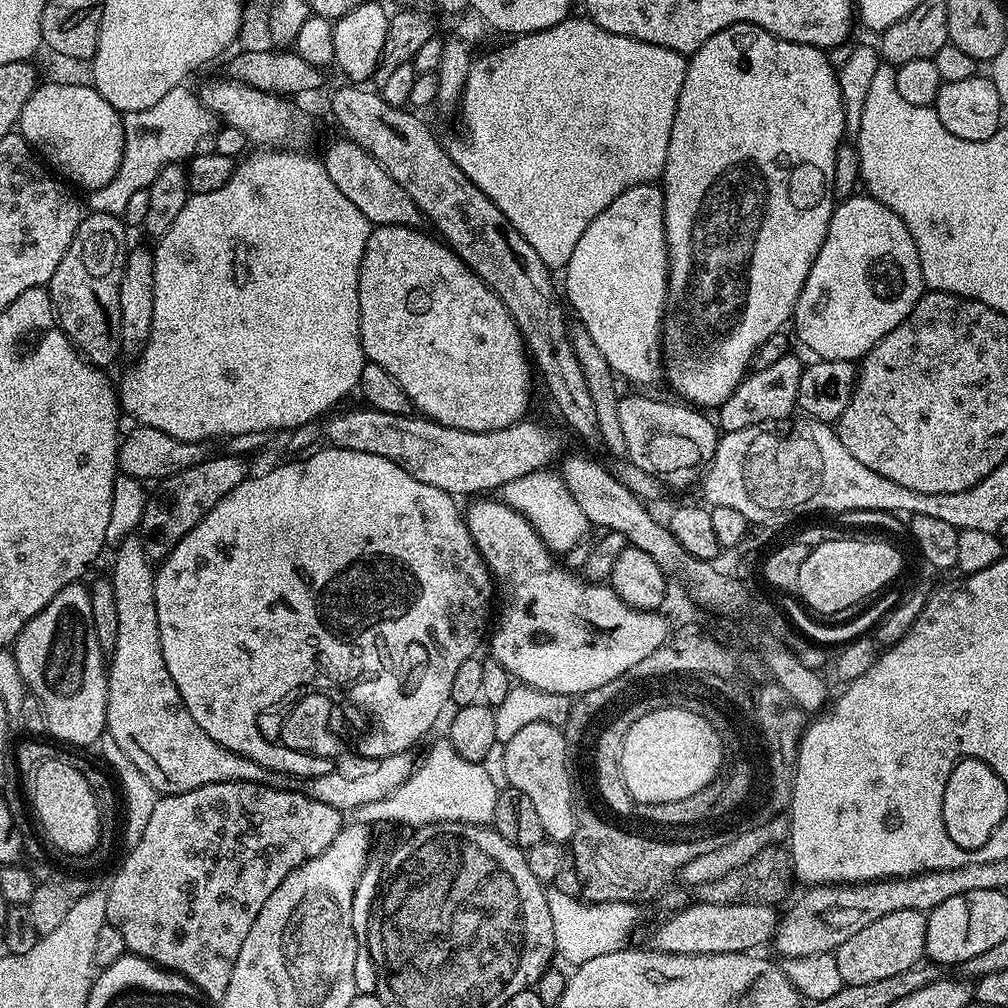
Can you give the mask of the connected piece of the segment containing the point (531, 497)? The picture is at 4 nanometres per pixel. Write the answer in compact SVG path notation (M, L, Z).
M559 471L532 472L510 481L502 488L502 499L505 504L518 510L518 514L522 514L530 526L534 526L544 545L554 554L574 551L579 546L580 539L590 531L586 514L582 514L578 502L570 498L570 490L566 490Z

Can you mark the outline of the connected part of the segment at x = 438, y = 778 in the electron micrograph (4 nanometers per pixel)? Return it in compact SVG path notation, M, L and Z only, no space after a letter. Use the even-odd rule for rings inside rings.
M440 742L421 760L419 757L402 786L395 788L386 798L366 802L361 808L355 809L354 820L355 823L369 826L380 824L383 820L388 824L409 824L412 830L423 824L437 824L447 820L488 826L494 814L496 793L483 764L466 762L466 758L462 758L462 754L458 754L448 743Z

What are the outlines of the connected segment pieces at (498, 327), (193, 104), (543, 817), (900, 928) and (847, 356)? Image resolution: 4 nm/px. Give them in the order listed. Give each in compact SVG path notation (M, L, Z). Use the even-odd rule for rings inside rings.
M381 224L373 227L366 242L358 278L360 341L365 357L402 386L417 413L444 427L482 432L523 421L529 415L528 391L534 368L514 318L448 244L431 240L420 230L407 224Z
M185 85L174 87L149 109L123 115L122 160L114 178L106 186L89 193L91 211L123 215L127 199L135 191L148 189L160 170L168 164L179 163L191 157L202 138L215 131L215 116L187 88Z
M531 722L530 725L519 729L509 741L503 743L505 748L505 768L506 778L511 787L522 790L526 798L530 798L537 812L539 820L542 822L542 830L549 841L559 843L564 836L568 837L571 832L571 813L568 807L568 777L563 767L563 749L567 737L562 734L561 729L554 724L546 722Z
M894 910L894 914L882 914L870 926L858 930L847 942L842 942L834 953L838 974L845 984L866 986L870 982L882 982L902 970L915 968L925 959L927 915L918 910Z
M853 194L833 207L826 238L822 246L815 249L810 274L806 274L802 294L798 294L791 323L796 324L797 338L813 352L813 357L856 362L907 318L925 291L918 246L914 246L914 238L910 238L906 222L902 222L890 206L882 206L874 197Z

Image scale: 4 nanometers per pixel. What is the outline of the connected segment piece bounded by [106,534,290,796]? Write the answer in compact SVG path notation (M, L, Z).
M131 534L115 545L116 557L112 560L110 579L114 586L114 603L118 606L118 638L114 642L114 650L110 654L110 663L106 668L108 678L108 723L107 735L118 742L122 754L146 774L146 778L156 787L157 793L165 796L182 794L194 790L198 786L217 784L218 782L254 782L255 784L271 784L273 788L289 787L289 777L269 772L261 764L255 764L250 758L240 756L236 752L226 750L190 714L180 702L180 695L166 670L166 662L162 658L162 646L158 638L158 614L154 606L154 582L156 573L153 561L148 559L144 547L140 545L140 537Z

